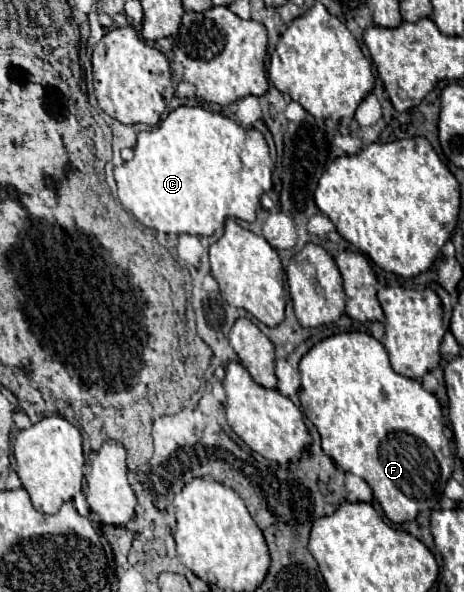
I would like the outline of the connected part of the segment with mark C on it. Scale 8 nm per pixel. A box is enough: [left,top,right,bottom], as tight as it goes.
[114,106,273,236]

